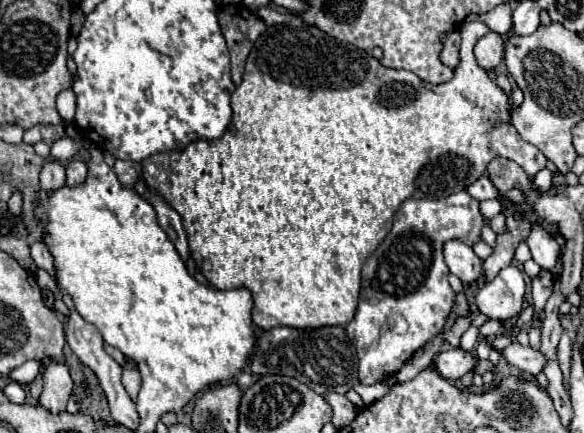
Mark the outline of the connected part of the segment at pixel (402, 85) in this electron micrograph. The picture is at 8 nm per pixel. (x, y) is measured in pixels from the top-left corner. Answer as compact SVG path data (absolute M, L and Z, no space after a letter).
M469 22L461 26L461 62L455 68L455 78L441 84L441 92L435 92L431 86L427 86L419 76L411 74L409 70L393 70L381 66L377 58L373 58L369 52L359 50L353 44L343 44L325 32L321 32L317 26L309 24L279 24L269 26L261 38L257 38L253 50L247 56L247 66L243 74L241 86L231 94L231 108L233 108L233 120L219 140L197 140L185 146L183 150L169 150L161 154L153 154L141 162L141 178L157 190L165 202L177 210L183 218L183 226L189 240L189 250L193 260L197 260L197 268L203 272L203 276L219 290L233 290L233 288L249 288L253 292L255 310L253 310L253 322L263 328L271 330L277 326L291 326L291 328L321 328L321 326L347 326L351 318L355 316L359 288L361 288L361 268L369 254L377 250L381 240L389 234L393 224L393 214L401 206L403 200L409 196L413 198L445 198L453 192L465 190L471 186L479 176L485 174L487 164L493 156L505 156L515 160L525 174L533 180L539 170L545 168L547 158L537 150L537 146L527 144L521 140L517 130L509 122L509 106L505 92L489 78L489 74L475 62L473 46L481 36L489 32L489 28L483 22Z

